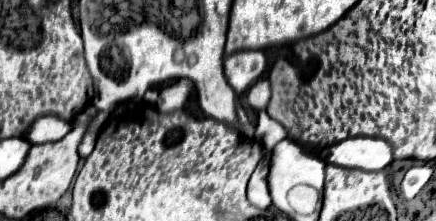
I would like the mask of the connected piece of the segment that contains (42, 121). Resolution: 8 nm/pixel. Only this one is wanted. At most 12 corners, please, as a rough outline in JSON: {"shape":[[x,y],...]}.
{"shape":[[56,116],[38,118],[26,132],[32,144],[56,142],[72,122]]}

